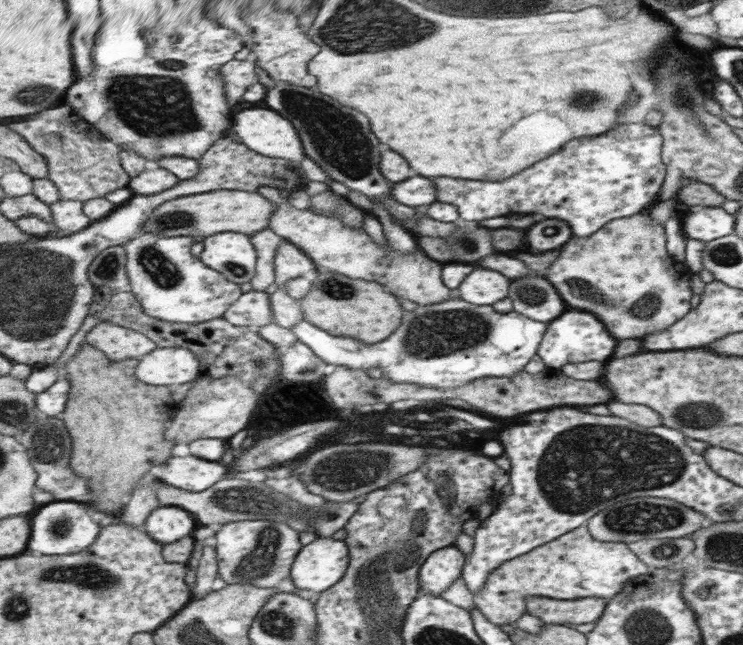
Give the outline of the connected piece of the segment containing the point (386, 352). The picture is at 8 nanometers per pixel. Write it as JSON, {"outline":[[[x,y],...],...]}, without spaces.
{"outline":[[[456,296],[441,303],[405,310],[401,327],[384,342],[368,344],[354,338],[330,336],[304,319],[293,327],[293,334],[327,364],[354,370],[380,368],[386,374],[384,377],[394,382],[448,390],[473,380],[502,378],[522,372],[524,364],[534,358],[548,328],[548,323],[532,320],[514,310],[508,314],[499,313],[490,305],[470,304]]]}

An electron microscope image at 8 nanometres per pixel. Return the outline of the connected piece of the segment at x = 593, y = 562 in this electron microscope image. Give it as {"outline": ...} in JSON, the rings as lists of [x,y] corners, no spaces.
{"outline":[[[586,525],[580,526],[526,555],[501,564],[479,594],[473,594],[475,608],[498,626],[514,625],[527,611],[526,597],[536,595],[556,600],[576,600],[594,596],[608,600],[618,595],[631,579],[644,575],[648,569],[630,551],[626,542],[600,541],[590,534]]]}

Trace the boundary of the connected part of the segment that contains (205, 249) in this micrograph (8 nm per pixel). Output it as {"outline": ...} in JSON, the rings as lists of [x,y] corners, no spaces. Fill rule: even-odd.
{"outline":[[[220,232],[200,240],[199,251],[202,260],[224,275],[226,280],[244,284],[256,274],[257,252],[251,237],[244,234]]]}

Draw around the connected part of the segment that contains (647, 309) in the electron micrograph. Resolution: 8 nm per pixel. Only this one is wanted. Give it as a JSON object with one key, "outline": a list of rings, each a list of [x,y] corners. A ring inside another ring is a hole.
{"outline":[[[641,213],[608,222],[598,236],[570,238],[556,262],[550,266],[550,280],[558,284],[558,292],[570,302],[572,308],[580,308],[596,314],[614,338],[644,338],[656,330],[672,327],[692,311],[690,300],[690,272],[684,262],[674,262],[666,252],[666,234],[662,225],[656,225],[648,213]]]}

